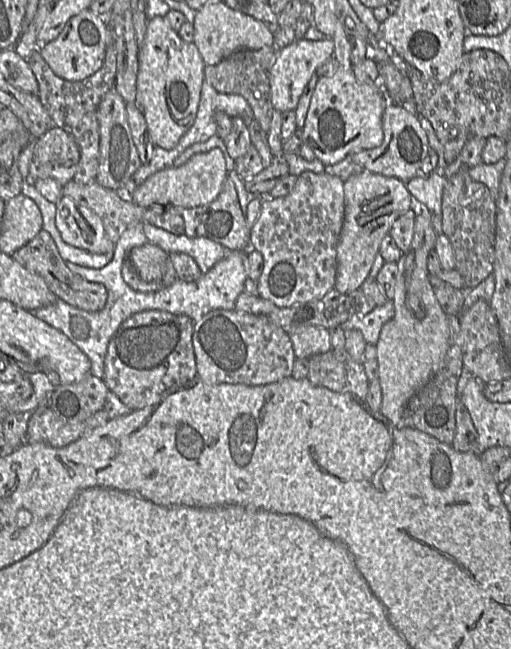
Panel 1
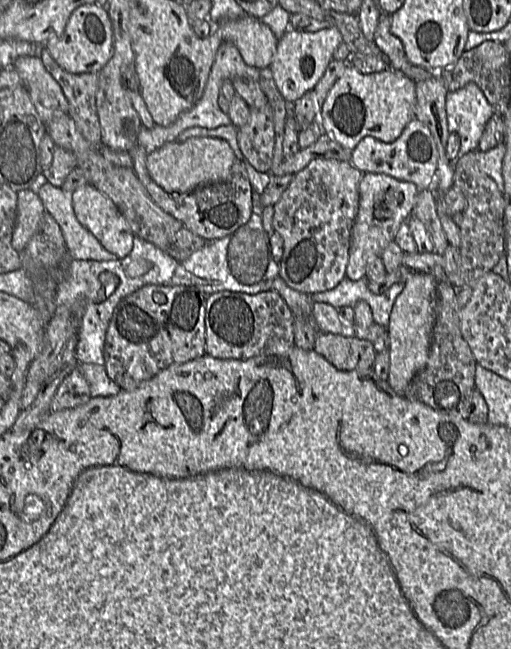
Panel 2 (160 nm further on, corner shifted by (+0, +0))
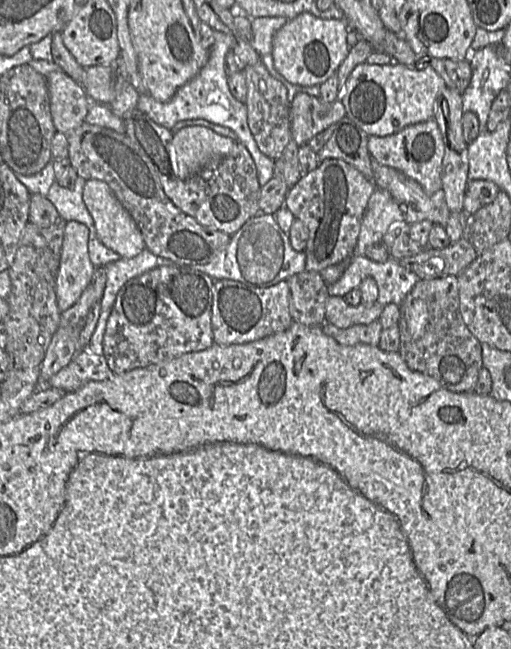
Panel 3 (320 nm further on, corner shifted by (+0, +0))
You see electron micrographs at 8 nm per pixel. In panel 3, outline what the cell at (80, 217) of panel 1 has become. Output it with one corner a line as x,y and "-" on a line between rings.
102,180
86,181
83,188
83,201
93,218
97,236
106,247
118,253
123,259
135,257
146,248
136,222
106,182

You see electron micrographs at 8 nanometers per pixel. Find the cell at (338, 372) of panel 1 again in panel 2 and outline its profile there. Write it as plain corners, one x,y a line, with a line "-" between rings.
317,331
313,349
340,371
372,369
376,352
366,339

